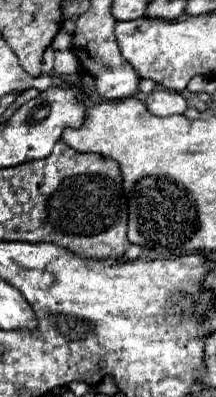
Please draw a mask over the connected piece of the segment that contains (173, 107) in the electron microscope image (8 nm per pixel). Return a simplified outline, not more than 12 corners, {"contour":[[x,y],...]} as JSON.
{"contour":[[158,88],[146,96],[156,116],[184,114],[188,102],[180,92]]}

